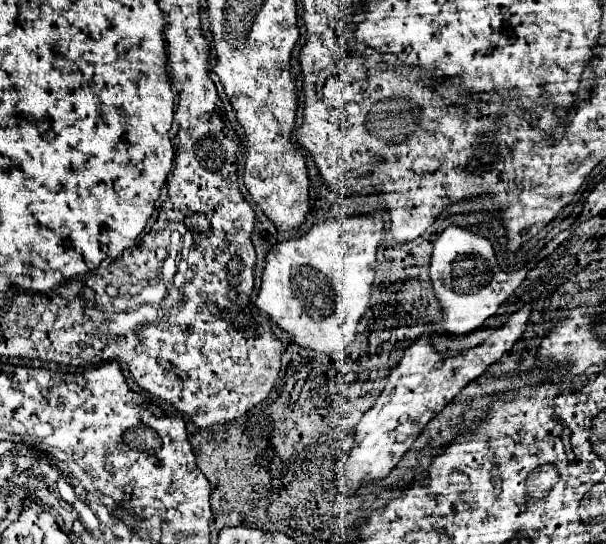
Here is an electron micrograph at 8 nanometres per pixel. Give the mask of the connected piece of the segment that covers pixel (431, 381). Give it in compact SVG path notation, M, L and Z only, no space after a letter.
M532 301L524 303L518 311L508 315L506 323L478 347L466 349L458 353L456 357L444 357L438 353L432 345L432 339L428 333L420 335L406 351L400 363L390 371L388 383L384 391L380 393L374 407L360 419L356 425L356 439L354 447L350 449L346 459L338 459L336 465L336 479L348 479L348 481L336 481L340 495L354 495L362 483L362 479L384 479L396 463L402 459L402 455L410 449L410 445L416 441L416 437L422 433L426 423L444 409L446 403L450 403L470 381L480 377L488 365L496 363L506 351L512 349L512 345L522 337L526 323L532 313Z

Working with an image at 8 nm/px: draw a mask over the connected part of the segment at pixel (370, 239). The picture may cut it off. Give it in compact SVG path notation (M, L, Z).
M356 213L346 219L324 219L314 223L302 237L292 237L278 243L266 255L262 273L262 287L256 297L256 307L276 321L298 345L316 349L320 353L344 351L356 337L356 325L368 309L376 251L384 235L384 221L380 213Z

